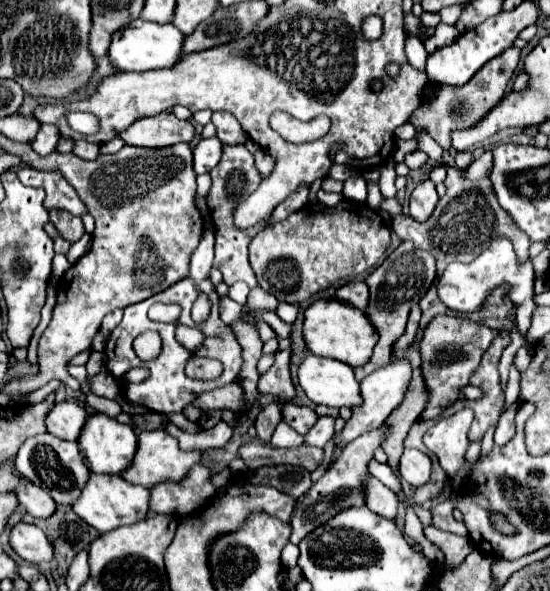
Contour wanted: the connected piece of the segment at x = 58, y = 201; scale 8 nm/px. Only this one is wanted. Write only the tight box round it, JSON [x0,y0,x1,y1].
[17,166,87,216]

